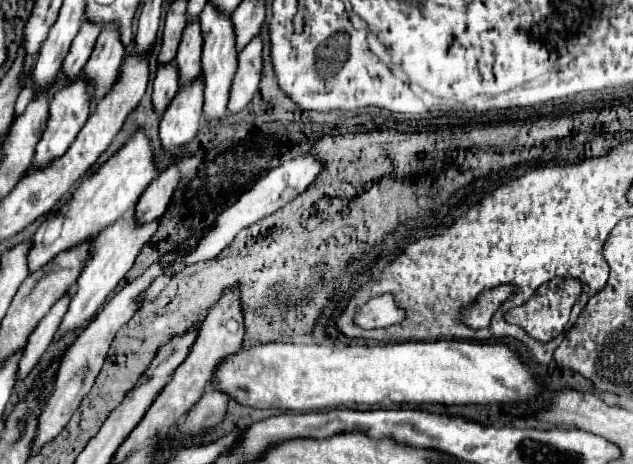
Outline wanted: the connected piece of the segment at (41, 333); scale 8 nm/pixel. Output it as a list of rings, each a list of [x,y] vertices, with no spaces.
[[[71,292],[65,294],[63,298],[59,298],[53,308],[49,310],[49,314],[39,322],[39,326],[35,328],[35,332],[31,334],[25,350],[23,350],[23,358],[19,360],[19,374],[17,374],[17,380],[23,380],[33,368],[35,364],[39,362],[39,358],[43,356],[43,352],[47,350],[47,346],[51,344],[51,338],[63,318],[63,314],[67,312],[67,306],[69,306],[69,300],[71,300]]]

